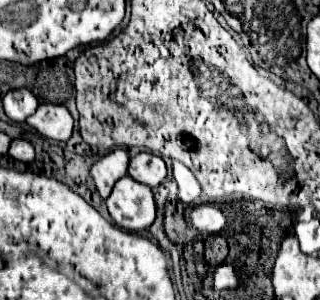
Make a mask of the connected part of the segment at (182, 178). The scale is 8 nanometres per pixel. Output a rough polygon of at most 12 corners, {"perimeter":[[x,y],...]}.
{"perimeter":[[175,162],[173,178],[179,200],[193,204],[201,194],[197,178],[187,166]]}

